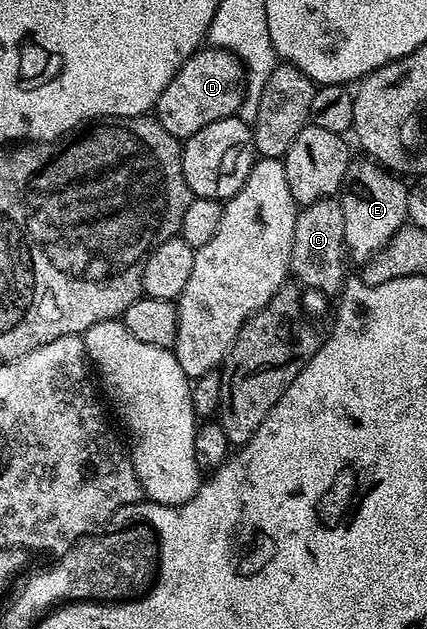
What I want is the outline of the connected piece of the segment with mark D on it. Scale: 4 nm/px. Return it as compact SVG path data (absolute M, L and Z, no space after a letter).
M200 48L192 58L185 60L185 64L181 64L177 76L173 76L169 84L165 84L165 92L161 92L161 96L155 102L153 116L159 121L161 128L169 132L169 136L185 140L193 136L193 132L201 132L205 124L213 124L213 120L238 115L239 106L243 101L245 101L245 71L242 62L227 50Z

